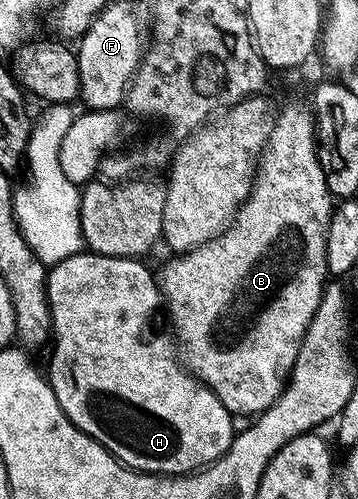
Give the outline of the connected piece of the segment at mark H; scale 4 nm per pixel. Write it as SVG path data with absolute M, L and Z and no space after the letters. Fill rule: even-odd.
M82 251L75 255L71 255L70 258L65 258L61 262L52 266L48 270L47 280L49 283L49 304L53 310L53 332L51 334L51 350L53 349L53 362L50 363L49 369L47 368L47 380L49 385L55 391L55 399L59 399L59 407L63 407L63 411L67 415L67 419L71 419L71 423L76 429L81 429L88 437L95 439L107 452L111 454L115 460L121 462L122 465L127 466L129 469L135 469L138 473L156 473L158 475L184 475L187 473L194 472L199 469L205 468L205 466L210 465L215 459L219 459L227 451L227 447L231 445L235 436L235 428L233 429L233 421L235 421L234 414L227 411L227 407L223 407L223 403L219 403L219 399L215 395L215 391L211 391L207 386L202 383L182 362L179 360L177 362L177 357L175 354L169 350L169 345L161 337L156 337L153 334L153 308L158 304L162 304L163 298L161 295L161 286L159 284L158 278L155 276L151 270L145 266L146 262L144 260L138 259L136 257L112 257L111 255L99 255L98 253L92 251Z

